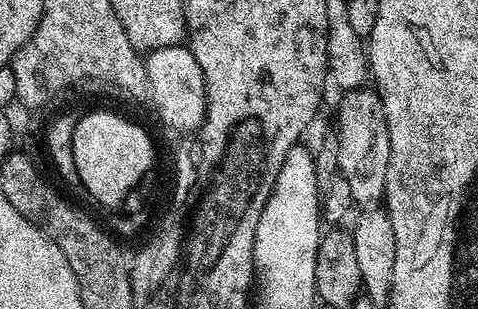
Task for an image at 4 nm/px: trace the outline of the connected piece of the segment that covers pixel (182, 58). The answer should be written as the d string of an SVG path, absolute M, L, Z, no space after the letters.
M187 44L151 50L144 57L144 66L148 72L148 93L161 119L172 129L199 130L204 121L206 90L202 67L198 67L198 59L194 59Z

